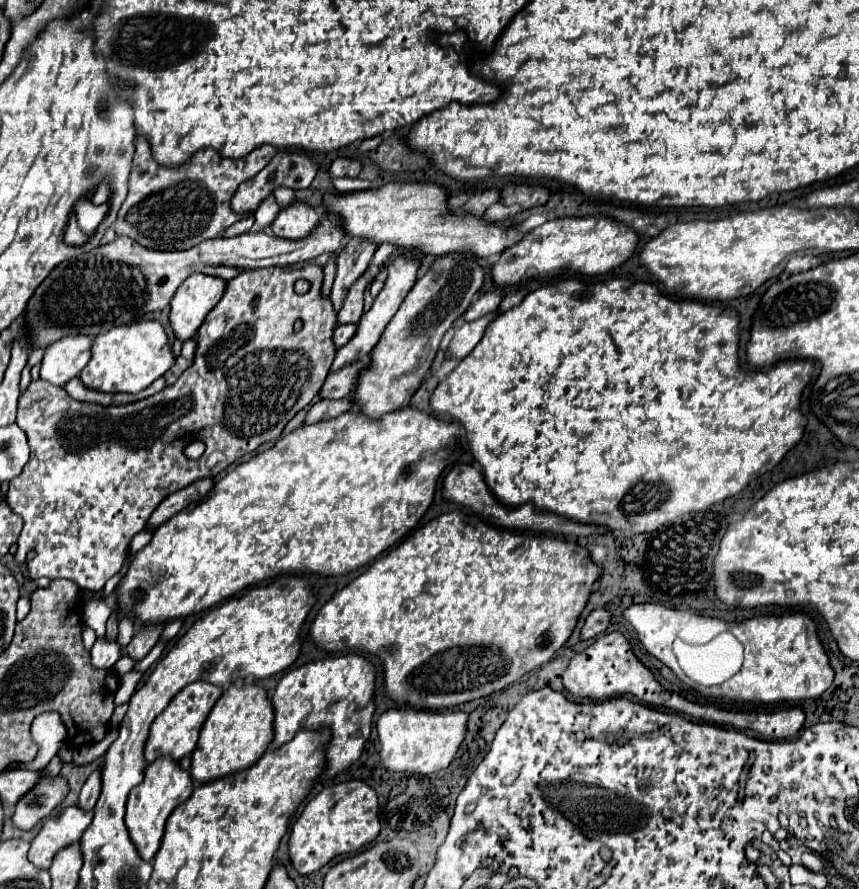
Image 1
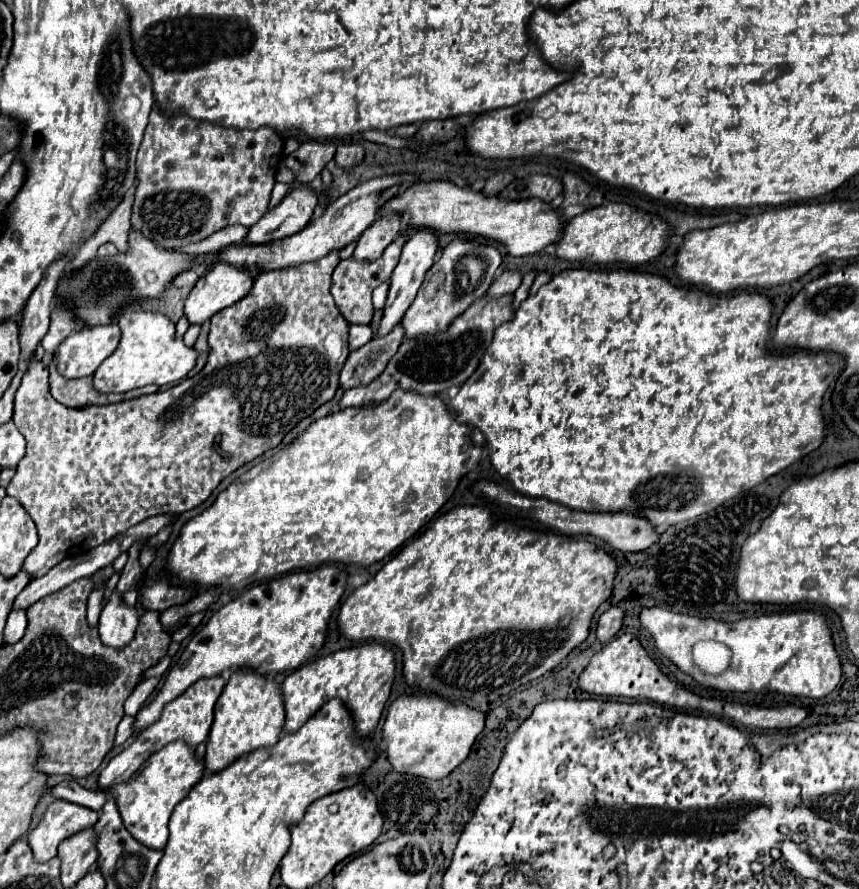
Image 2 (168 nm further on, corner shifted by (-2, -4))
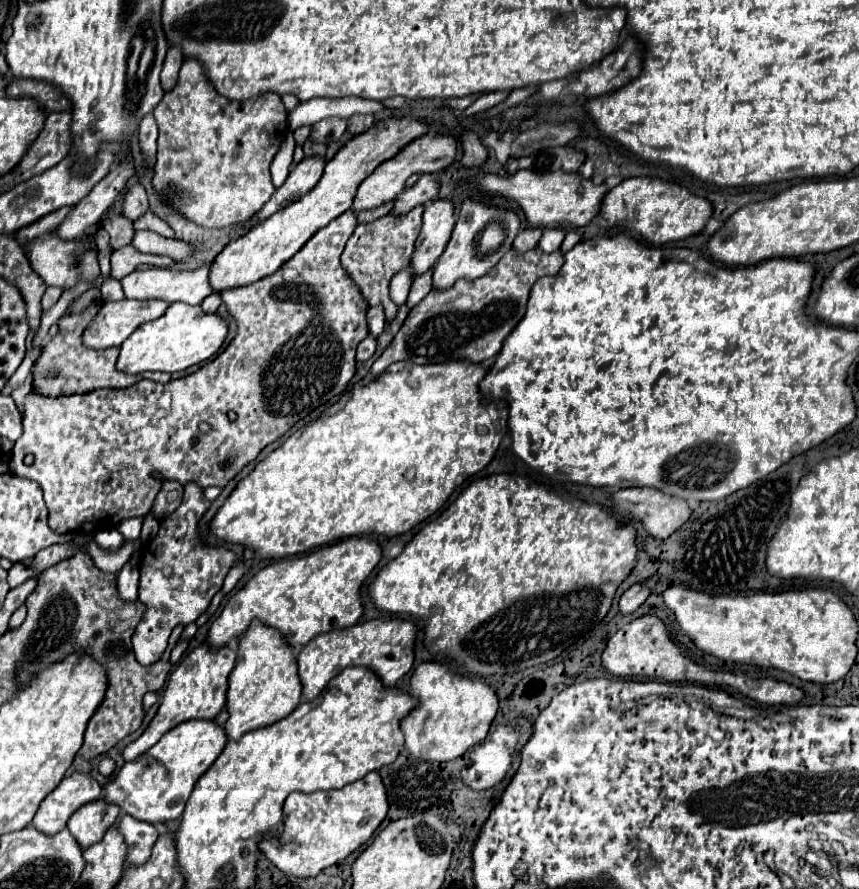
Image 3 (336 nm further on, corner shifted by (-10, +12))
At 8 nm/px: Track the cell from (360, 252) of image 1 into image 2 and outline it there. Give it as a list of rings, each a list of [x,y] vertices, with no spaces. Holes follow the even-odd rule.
[[[375,220],[357,240],[353,260],[377,260],[383,250],[395,240],[401,220]]]

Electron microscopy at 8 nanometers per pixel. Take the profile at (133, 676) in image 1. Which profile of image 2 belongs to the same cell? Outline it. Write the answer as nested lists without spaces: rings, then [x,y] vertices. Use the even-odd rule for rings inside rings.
[[[168,655],[163,657],[155,666],[149,668],[144,672],[142,680],[145,680],[149,677],[158,677],[162,676],[165,671],[168,671],[172,663],[172,658]]]

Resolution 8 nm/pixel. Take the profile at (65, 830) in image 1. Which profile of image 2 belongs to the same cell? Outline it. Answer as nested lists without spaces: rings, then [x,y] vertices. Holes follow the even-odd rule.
[[[55,800],[49,804],[39,826],[29,834],[29,846],[33,850],[35,862],[47,862],[57,856],[57,846],[97,822],[97,812],[73,802]]]

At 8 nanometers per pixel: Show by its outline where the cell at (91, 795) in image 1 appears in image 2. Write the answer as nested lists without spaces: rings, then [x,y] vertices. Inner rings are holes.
[[[215,676],[215,678],[201,678],[199,682],[195,682],[193,686],[189,686],[181,696],[177,696],[175,700],[171,700],[167,704],[167,708],[163,708],[163,714],[159,718],[159,722],[155,722],[153,726],[145,728],[137,738],[135,742],[125,748],[121,754],[117,754],[115,758],[109,760],[109,764],[101,770],[99,774],[99,790],[109,790],[113,788],[115,784],[123,784],[131,778],[131,774],[135,774],[147,760],[151,754],[155,754],[157,750],[161,750],[163,746],[175,742],[175,740],[183,740],[187,746],[191,746],[193,750],[207,740],[209,736],[209,728],[211,728],[211,722],[213,722],[213,706],[217,702],[217,698],[221,696],[223,692],[223,686],[225,686],[225,678],[223,676]]]

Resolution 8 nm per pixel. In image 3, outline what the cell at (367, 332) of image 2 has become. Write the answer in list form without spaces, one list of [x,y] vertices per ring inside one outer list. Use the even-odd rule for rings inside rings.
[[[373,306],[369,308],[367,312],[367,324],[369,324],[369,332],[379,338],[383,328],[385,328],[385,312],[383,312],[383,306]]]

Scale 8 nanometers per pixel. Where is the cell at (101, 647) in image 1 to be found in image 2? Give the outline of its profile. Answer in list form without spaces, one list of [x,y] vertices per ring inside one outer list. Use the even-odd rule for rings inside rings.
[[[117,592],[109,598],[107,606],[99,618],[99,638],[103,646],[109,648],[125,648],[133,638],[139,624],[139,616],[135,608],[127,608]]]

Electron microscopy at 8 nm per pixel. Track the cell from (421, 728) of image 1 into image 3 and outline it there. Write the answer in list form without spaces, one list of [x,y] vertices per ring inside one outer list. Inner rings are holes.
[[[423,662],[411,676],[411,690],[419,698],[419,706],[401,722],[405,748],[411,756],[431,762],[447,762],[459,758],[465,750],[485,740],[491,720],[497,714],[497,692],[493,686],[461,676],[441,662]]]

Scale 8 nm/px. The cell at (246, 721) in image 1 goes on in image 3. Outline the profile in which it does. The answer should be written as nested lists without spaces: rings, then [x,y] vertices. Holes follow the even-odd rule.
[[[253,620],[239,640],[237,664],[229,676],[229,690],[227,690],[229,720],[225,724],[227,738],[239,740],[243,734],[251,730],[269,726],[289,716],[299,702],[301,702],[301,680],[297,676],[297,660],[293,656],[291,646],[287,644],[285,636],[279,630],[265,626],[259,620]]]

